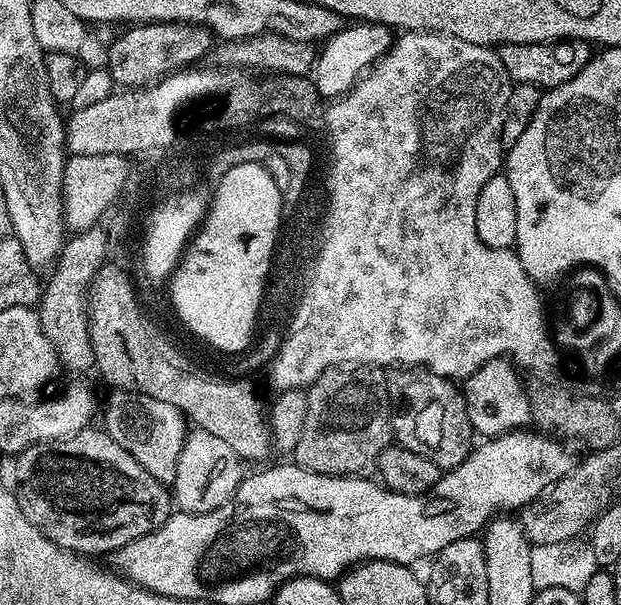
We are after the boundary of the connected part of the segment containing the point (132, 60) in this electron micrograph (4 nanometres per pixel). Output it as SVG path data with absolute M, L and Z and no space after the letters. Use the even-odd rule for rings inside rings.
M139 24L124 29L125 33L107 52L107 67L114 85L125 90L141 90L188 69L196 60L212 53L215 37L197 24Z

